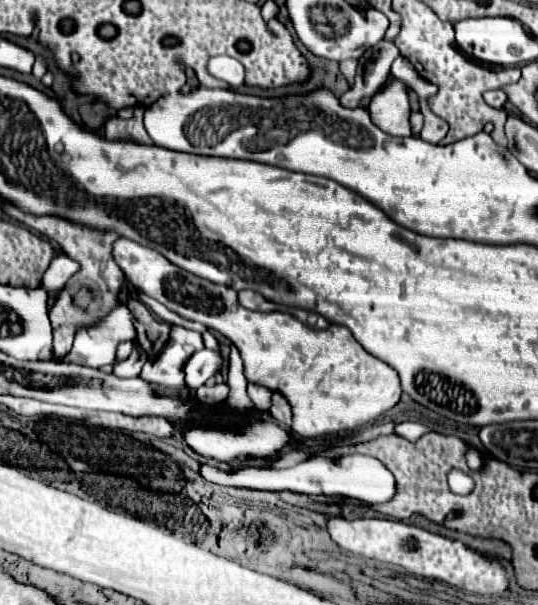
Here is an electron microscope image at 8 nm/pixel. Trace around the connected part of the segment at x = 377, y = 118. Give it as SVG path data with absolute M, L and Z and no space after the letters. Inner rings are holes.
M398 79L394 83L372 97L370 107L368 107L372 123L382 129L384 133L392 137L408 137L410 133L410 105L408 105L408 93L406 85Z

